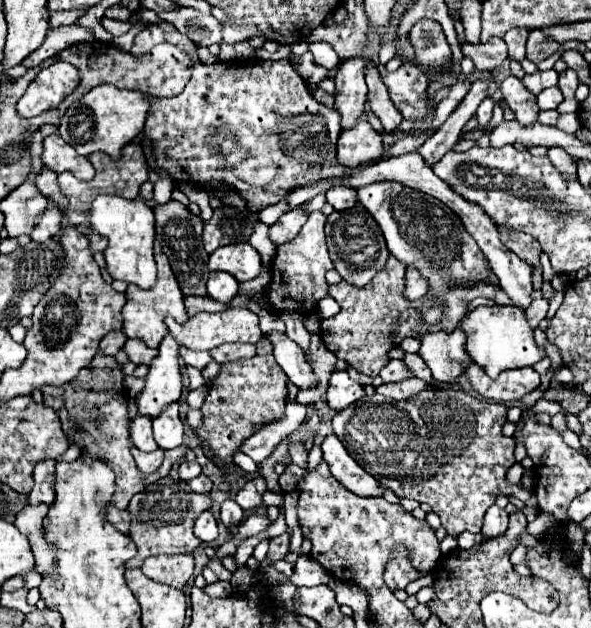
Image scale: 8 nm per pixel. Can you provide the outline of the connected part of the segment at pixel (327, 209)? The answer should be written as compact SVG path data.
M318 194L316 198L308 200L308 202L304 204L304 208L306 208L308 212L318 210L318 212L322 212L322 214L326 214L326 216L330 216L330 214L334 212L334 208L328 204L328 200L326 200L326 196L324 196L324 194Z

